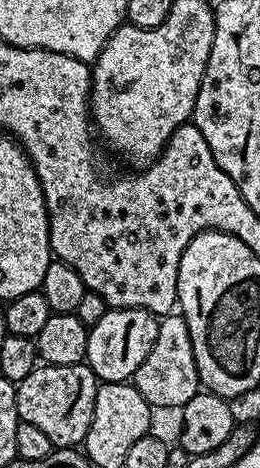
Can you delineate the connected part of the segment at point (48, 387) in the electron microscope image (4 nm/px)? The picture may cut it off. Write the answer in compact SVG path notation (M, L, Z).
M37 364L26 379L16 386L16 406L20 420L34 423L50 438L53 447L76 447L90 431L90 419L94 419L94 399L98 379L87 364L45 365Z

